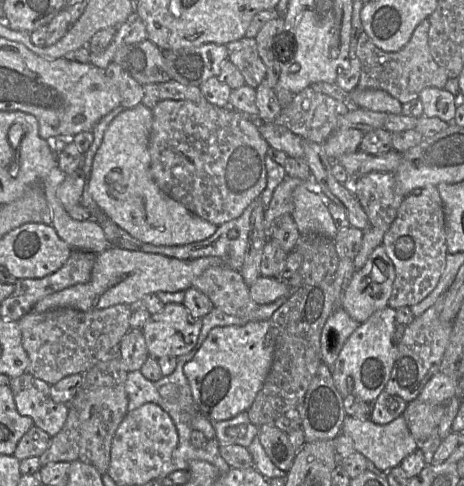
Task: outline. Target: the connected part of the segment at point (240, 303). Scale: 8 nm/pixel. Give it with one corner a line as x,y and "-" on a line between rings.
225,265
212,266
194,279
192,287
204,293
214,307
236,317
244,317
259,306
249,294
241,273

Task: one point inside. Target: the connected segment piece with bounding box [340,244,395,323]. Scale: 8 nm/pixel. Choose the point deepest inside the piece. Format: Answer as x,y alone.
370,287

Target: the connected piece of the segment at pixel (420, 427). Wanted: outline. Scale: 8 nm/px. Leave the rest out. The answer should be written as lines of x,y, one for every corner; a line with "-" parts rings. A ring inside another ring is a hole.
419,399
407,403
403,417
418,443
423,443
437,431
437,426
445,412
444,404
429,404

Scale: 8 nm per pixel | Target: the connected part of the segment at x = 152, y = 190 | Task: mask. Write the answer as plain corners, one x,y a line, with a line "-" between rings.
138,104
112,120
97,150
89,179
89,193
102,211
132,237
155,246
177,246
211,237
217,225
189,211
166,195
150,172
149,138
152,110

